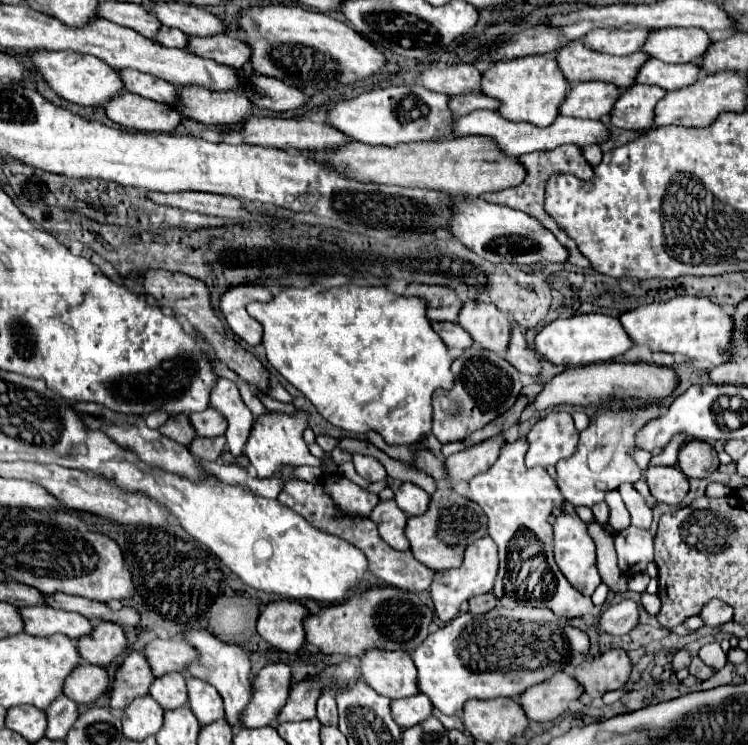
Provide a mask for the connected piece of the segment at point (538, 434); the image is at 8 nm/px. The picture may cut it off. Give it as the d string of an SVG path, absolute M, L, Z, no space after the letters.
M551 411L547 413L547 417L533 425L533 429L527 435L527 441L529 451L525 455L525 465L549 467L575 453L579 431L569 413Z

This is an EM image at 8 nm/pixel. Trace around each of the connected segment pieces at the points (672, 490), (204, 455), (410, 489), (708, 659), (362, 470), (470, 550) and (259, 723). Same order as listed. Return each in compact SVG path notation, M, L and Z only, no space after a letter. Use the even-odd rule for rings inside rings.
M649 467L645 471L645 479L659 503L681 505L689 493L689 479L677 467Z
M195 437L193 443L189 445L189 451L203 461L215 461L221 451L225 447L225 437L213 437L213 439L205 439L205 437Z
M403 483L399 487L399 491L395 493L395 501L409 517L423 515L427 511L427 505L429 505L429 495L413 483Z
M707 643L699 649L699 657L709 665L709 667L715 667L715 669L721 669L725 667L727 663L727 657L723 653L723 649L719 647L719 643Z
M355 453L355 455L353 455L353 465L355 465L357 473L359 473L363 479L367 479L369 483L377 483L377 481L385 481L385 479L387 479L385 467L383 467L377 459L373 459L373 457Z
M485 535L485 537L477 539L475 543L471 543L465 549L463 565L457 569L449 569L449 571L437 571L437 575L431 583L431 597L433 597L437 617L441 621L449 623L453 617L457 617L457 613L461 611L461 605L465 601L469 601L475 595L483 595L483 593L491 591L495 577L497 577L497 569L499 569L499 557L497 557L495 541L489 535Z
M285 663L263 667L253 681L253 699L241 715L241 725L255 729L273 725L291 689L291 669Z

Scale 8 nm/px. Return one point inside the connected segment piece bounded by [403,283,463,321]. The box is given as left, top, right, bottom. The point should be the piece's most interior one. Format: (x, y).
(442, 304)

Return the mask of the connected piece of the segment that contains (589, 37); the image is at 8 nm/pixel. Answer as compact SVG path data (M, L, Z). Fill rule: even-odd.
M593 29L585 35L585 45L609 55L631 55L641 51L653 29Z

